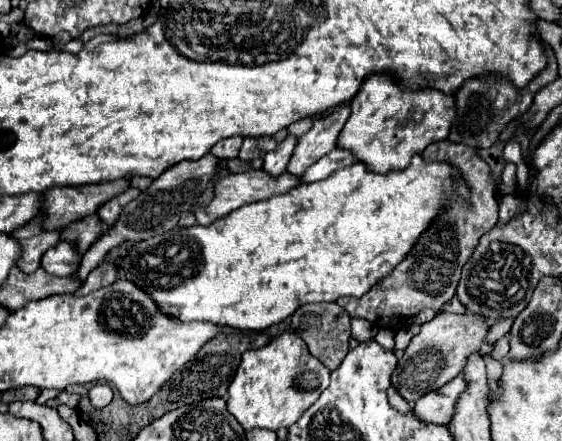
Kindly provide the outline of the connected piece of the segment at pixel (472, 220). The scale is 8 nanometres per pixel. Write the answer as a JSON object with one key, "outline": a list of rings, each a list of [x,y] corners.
{"outline":[[[440,140],[430,144],[422,152],[422,156],[424,160],[446,160],[460,168],[464,180],[468,180],[470,184],[472,208],[466,208],[460,200],[458,204],[452,204],[448,212],[444,212],[442,216],[438,216],[438,220],[434,220],[430,230],[426,230],[422,234],[422,240],[418,240],[414,252],[410,252],[410,256],[406,256],[406,260],[398,264],[390,276],[374,284],[370,292],[366,292],[366,296],[362,298],[338,300],[338,304],[352,318],[366,318],[378,324],[380,328],[388,328],[388,330],[400,330],[412,324],[424,324],[432,320],[436,314],[440,314],[442,306],[450,302],[450,298],[454,296],[460,280],[460,270],[466,264],[466,260],[472,256],[482,234],[486,234],[498,222],[494,180],[490,176],[488,164],[478,158],[474,148],[450,140]]]}

